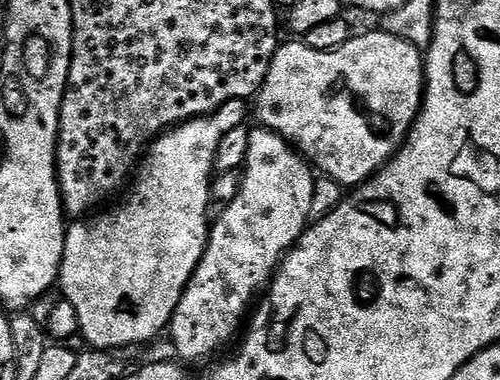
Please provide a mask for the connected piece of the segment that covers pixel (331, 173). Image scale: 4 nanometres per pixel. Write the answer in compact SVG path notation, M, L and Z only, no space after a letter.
M382 29L376 31L367 31L364 35L356 34L345 45L341 45L332 51L318 51L317 49L309 49L306 42L291 41L295 43L284 42L275 50L273 61L269 65L269 73L265 77L263 87L259 91L257 98L253 103L253 111L259 114L259 119L264 128L268 131L276 131L281 138L286 139L316 172L322 173L326 178L337 181L344 189L354 189L360 187L361 184L367 182L375 172L380 171L392 155L398 151L403 144L408 133L411 132L411 126L415 123L416 116L419 115L419 106L423 103L423 88L425 80L423 77L423 68L425 66L425 55L407 40L401 37L390 35Z

